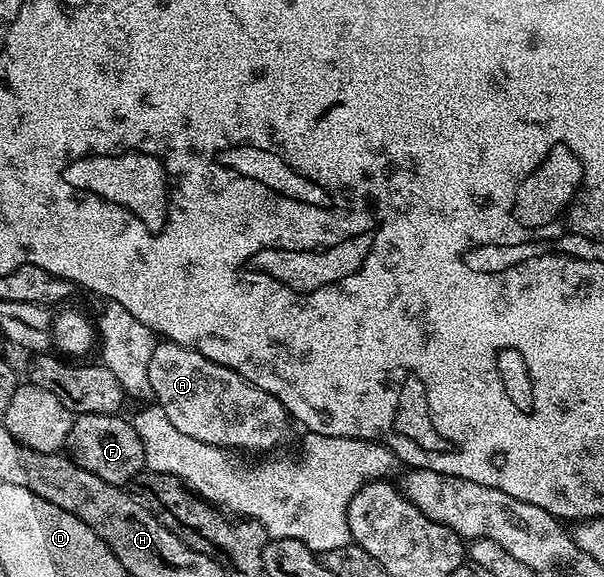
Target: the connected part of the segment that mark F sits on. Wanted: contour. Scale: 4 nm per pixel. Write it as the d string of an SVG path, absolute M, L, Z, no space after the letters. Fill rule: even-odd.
M80 414L75 417L65 444L69 457L80 468L88 468L100 480L125 487L142 473L145 465L144 444L136 432L133 421L122 419L118 414Z

